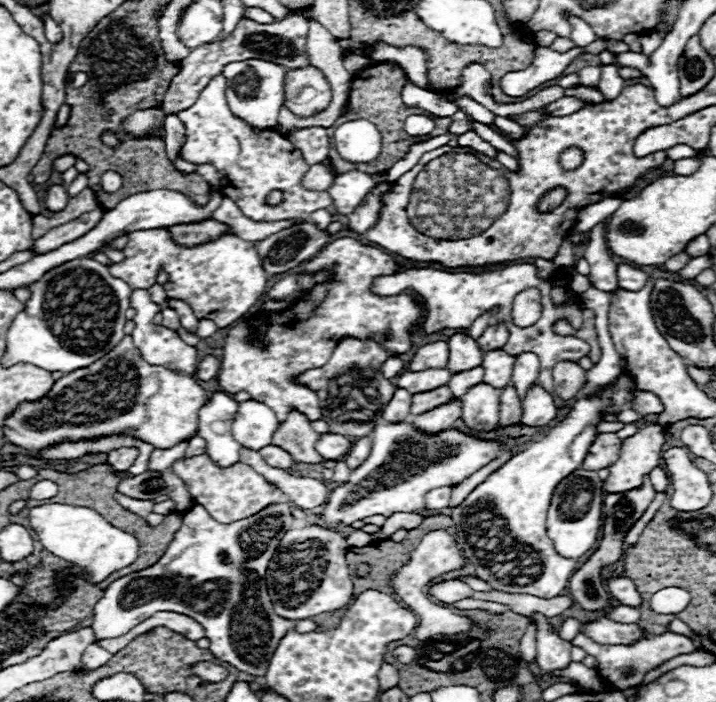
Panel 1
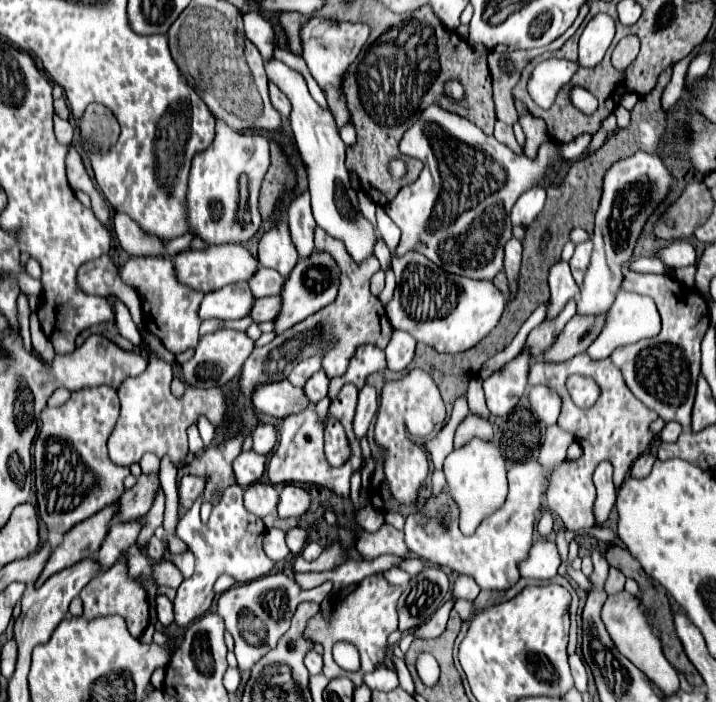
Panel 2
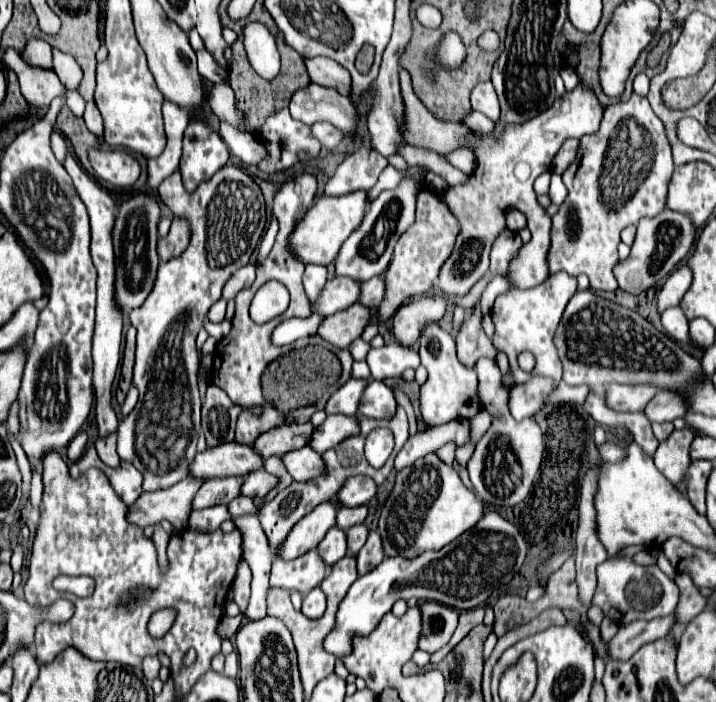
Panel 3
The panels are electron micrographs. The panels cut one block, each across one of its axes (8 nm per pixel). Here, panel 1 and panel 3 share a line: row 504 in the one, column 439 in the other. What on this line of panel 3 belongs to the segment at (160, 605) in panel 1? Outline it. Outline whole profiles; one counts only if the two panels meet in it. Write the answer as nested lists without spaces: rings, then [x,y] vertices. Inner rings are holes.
[[[578,84],[570,94],[566,92],[562,98],[558,98],[552,108],[548,108],[544,114],[538,114],[536,120],[528,120],[524,124],[506,124],[500,138],[480,138],[476,142],[476,146],[474,146],[474,150],[476,150],[474,154],[478,160],[476,170],[468,176],[468,180],[464,184],[450,186],[450,190],[446,194],[436,194],[450,208],[450,212],[456,216],[456,220],[460,222],[460,234],[456,236],[454,250],[440,268],[438,288],[442,290],[442,294],[464,296],[488,272],[490,250],[492,250],[494,240],[506,230],[506,212],[508,210],[524,212],[528,216],[528,228],[532,232],[530,242],[526,242],[520,248],[520,252],[516,254],[516,258],[512,258],[512,286],[532,288],[532,286],[538,286],[540,282],[544,282],[548,278],[546,254],[548,254],[548,242],[550,242],[550,216],[546,216],[544,208],[536,202],[536,194],[534,194],[532,184],[542,172],[548,172],[552,168],[552,158],[566,138],[580,138],[582,134],[592,134],[598,130],[602,110],[604,108],[600,106],[594,92],[590,88],[586,88],[584,84]]]

